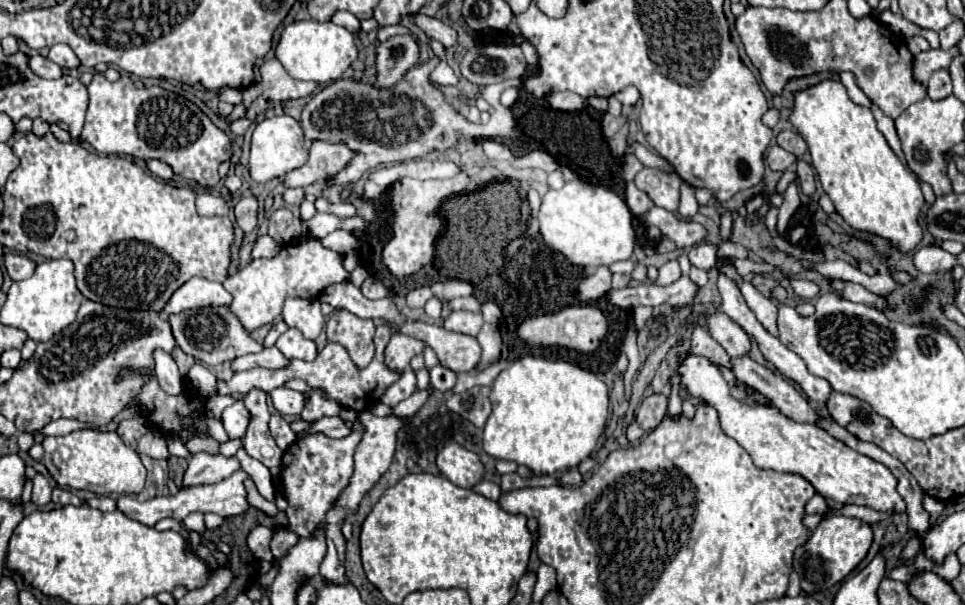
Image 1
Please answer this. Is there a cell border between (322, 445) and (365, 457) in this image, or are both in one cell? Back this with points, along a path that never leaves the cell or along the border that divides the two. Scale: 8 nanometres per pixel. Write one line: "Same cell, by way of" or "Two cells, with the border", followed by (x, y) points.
Two cells, with the border (333, 505), (340, 492), (348, 485), (354, 473), (353, 457), (365, 432), (364, 425), (361, 425), (361, 421), (358, 420)

